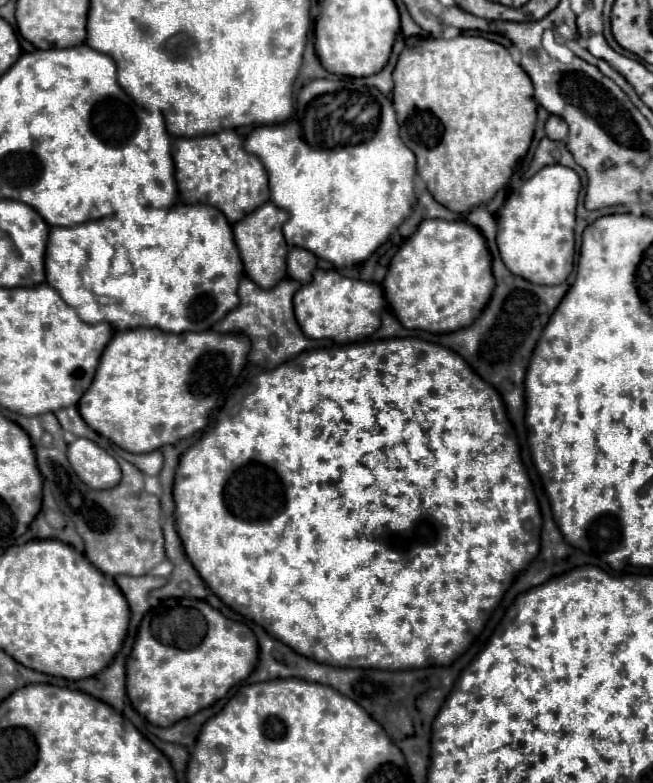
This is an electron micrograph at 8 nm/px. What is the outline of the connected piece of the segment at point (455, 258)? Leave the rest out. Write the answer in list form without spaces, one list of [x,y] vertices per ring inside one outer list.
[[[422,220],[416,232],[394,254],[388,274],[382,282],[382,288],[384,288],[386,300],[390,302],[396,318],[400,320],[404,328],[428,330],[432,334],[454,332],[454,330],[470,326],[470,322],[478,318],[478,314],[490,300],[490,294],[494,290],[494,276],[492,276],[490,266],[492,266],[490,252],[478,228],[464,222]]]

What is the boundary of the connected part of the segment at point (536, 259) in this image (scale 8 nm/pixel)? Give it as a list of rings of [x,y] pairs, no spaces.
[[[544,166],[522,188],[508,196],[498,210],[496,244],[506,268],[534,284],[562,284],[574,262],[574,218],[580,192],[580,178],[572,168]]]

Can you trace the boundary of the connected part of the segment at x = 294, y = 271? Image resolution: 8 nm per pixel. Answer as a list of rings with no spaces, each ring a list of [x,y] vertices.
[[[292,248],[288,254],[288,276],[298,282],[310,282],[316,268],[316,256],[304,248]]]

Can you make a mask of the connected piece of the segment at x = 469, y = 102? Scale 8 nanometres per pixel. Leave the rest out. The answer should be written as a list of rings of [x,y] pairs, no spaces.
[[[460,34],[450,40],[422,38],[414,46],[406,46],[398,56],[392,78],[392,102],[400,136],[416,154],[418,176],[424,180],[434,200],[452,212],[470,212],[490,202],[510,180],[516,162],[528,152],[534,136],[536,102],[528,74],[512,60],[504,46],[482,36]]]

